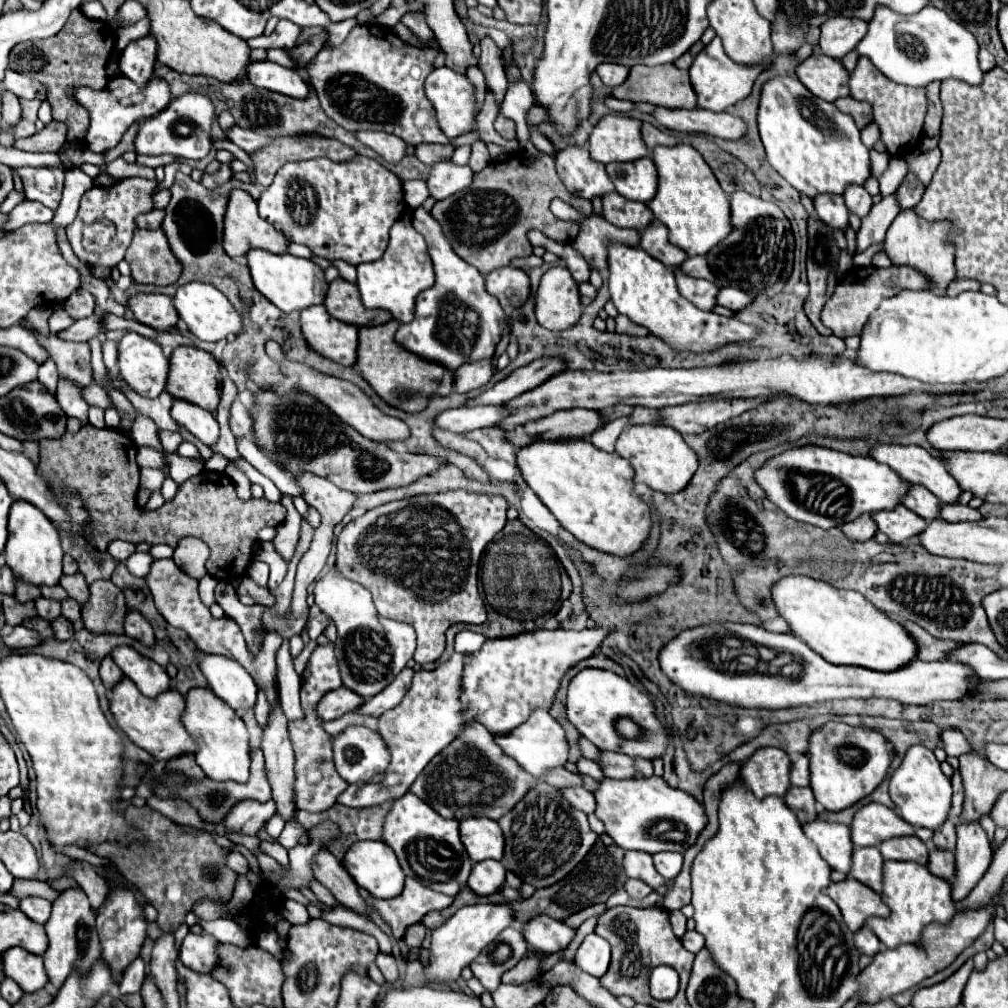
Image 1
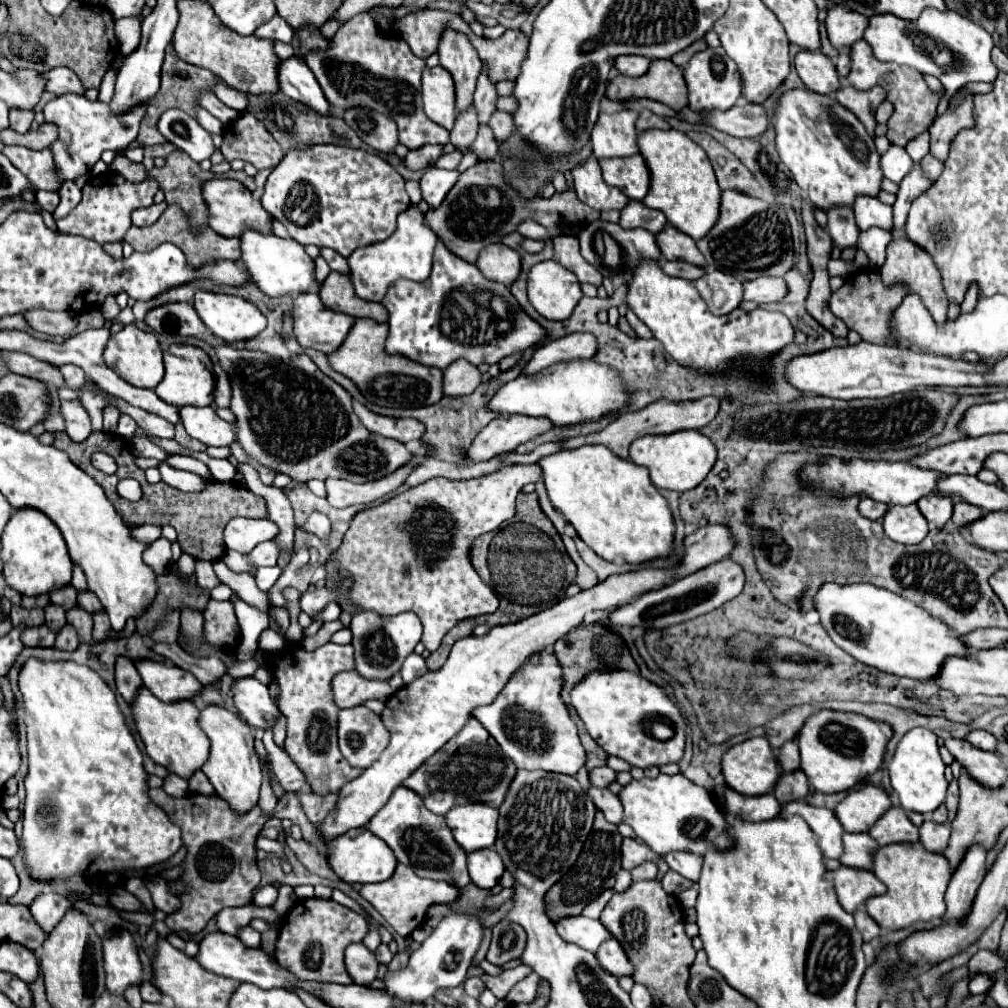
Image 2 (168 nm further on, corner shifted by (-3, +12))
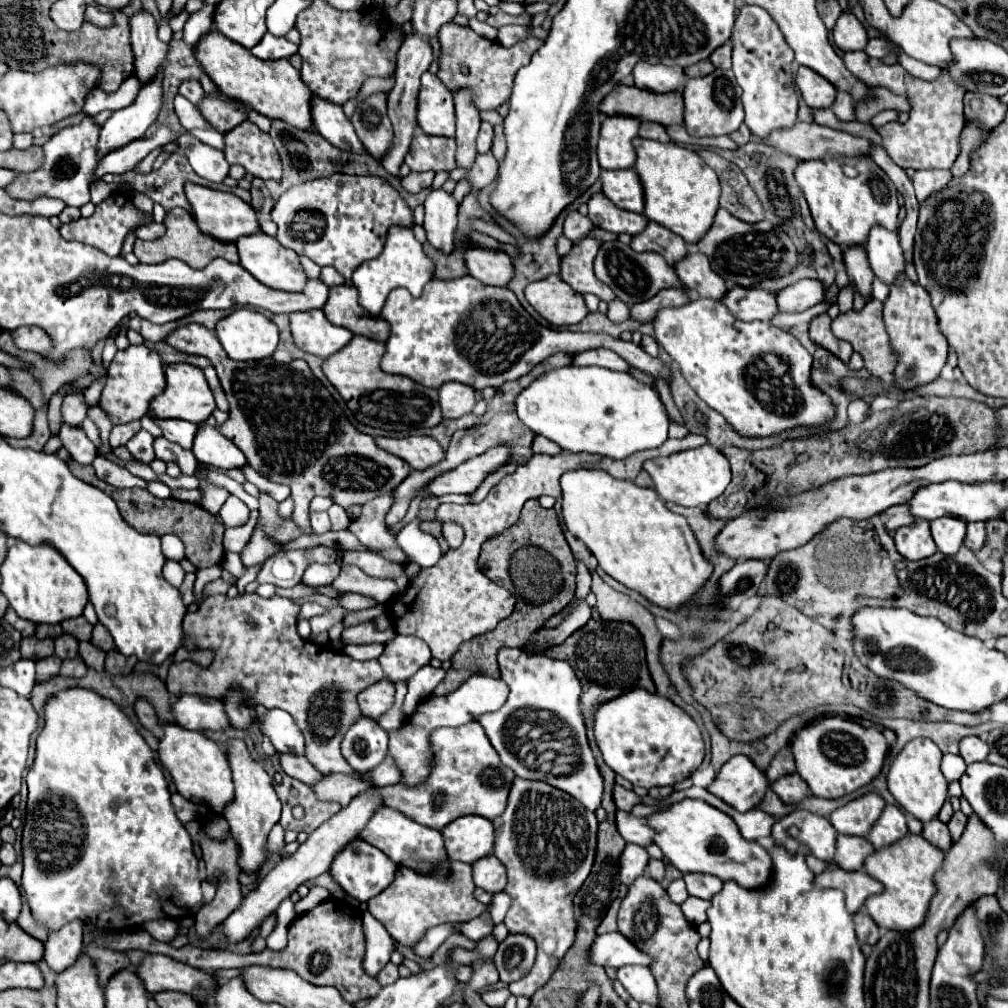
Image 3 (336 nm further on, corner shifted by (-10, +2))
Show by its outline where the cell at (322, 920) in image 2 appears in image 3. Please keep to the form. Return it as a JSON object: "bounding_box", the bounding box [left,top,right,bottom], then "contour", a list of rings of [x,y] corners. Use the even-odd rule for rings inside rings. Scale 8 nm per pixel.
{"bounding_box":[84,899,382,1003],"contour":[[[328,899],[314,907],[312,911],[298,915],[290,927],[288,927],[288,945],[282,951],[272,951],[264,949],[260,953],[248,953],[248,955],[234,955],[230,951],[216,951],[216,949],[200,949],[192,945],[184,945],[180,949],[172,947],[170,943],[160,943],[152,939],[146,931],[98,931],[98,929],[84,929],[84,945],[102,945],[108,949],[116,951],[128,951],[128,949],[144,949],[148,953],[162,953],[168,955],[176,961],[182,961],[190,967],[196,969],[238,969],[244,965],[270,965],[270,967],[284,967],[296,971],[304,981],[312,985],[332,985],[336,987],[342,997],[348,1003],[356,1003],[366,997],[376,997],[378,991],[382,989],[376,979],[364,975],[362,969],[362,959],[364,959],[364,949],[366,949],[366,937],[362,931],[362,913],[348,905],[346,901],[338,899]]]}

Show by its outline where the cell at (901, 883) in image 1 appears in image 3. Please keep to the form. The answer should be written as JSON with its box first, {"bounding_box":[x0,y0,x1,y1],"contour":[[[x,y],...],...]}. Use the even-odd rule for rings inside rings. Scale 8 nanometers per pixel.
{"bounding_box":[864,835,944,933],"contour":[[[908,835],[908,839],[900,839],[900,843],[884,847],[884,851],[874,851],[864,861],[864,869],[870,877],[878,879],[884,885],[884,893],[870,897],[864,905],[876,925],[888,931],[902,933],[918,929],[926,921],[930,901],[936,895],[934,875],[936,871],[940,871],[942,861],[944,853],[932,847],[922,835]]]}

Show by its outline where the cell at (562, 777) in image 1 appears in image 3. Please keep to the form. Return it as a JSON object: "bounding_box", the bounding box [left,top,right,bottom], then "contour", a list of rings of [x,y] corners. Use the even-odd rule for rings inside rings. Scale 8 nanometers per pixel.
{"bounding_box":[612,785,640,811],"contour":[[[614,785],[612,797],[614,797],[614,803],[616,803],[616,807],[618,807],[618,809],[622,809],[622,811],[630,811],[630,809],[632,809],[632,805],[640,803],[638,795],[636,795],[634,791],[628,791],[628,789],[624,789],[622,785]]]}

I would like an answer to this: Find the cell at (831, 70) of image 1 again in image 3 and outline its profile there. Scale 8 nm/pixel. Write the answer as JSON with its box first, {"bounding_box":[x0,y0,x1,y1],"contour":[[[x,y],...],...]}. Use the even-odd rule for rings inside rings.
{"bounding_box":[796,67,836,109],"contour":[[[800,67],[798,73],[796,73],[796,83],[798,83],[800,91],[802,91],[804,101],[812,109],[832,107],[832,103],[836,99],[836,87],[828,79],[820,77],[810,67]]]}

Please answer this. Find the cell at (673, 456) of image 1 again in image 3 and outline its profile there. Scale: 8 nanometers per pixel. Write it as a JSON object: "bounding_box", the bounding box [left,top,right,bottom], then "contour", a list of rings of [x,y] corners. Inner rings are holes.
{"bounding_box":[644,443,730,507],"contour":[[[708,443],[698,449],[650,459],[644,463],[644,471],[648,471],[648,475],[652,477],[654,487],[664,501],[672,501],[682,507],[706,507],[712,499],[722,495],[722,491],[730,483],[728,459]]]}

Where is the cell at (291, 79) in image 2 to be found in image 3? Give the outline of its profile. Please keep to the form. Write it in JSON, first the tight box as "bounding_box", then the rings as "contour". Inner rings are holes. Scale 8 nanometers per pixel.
{"bounding_box":[310,95,364,151],"contour":[[[314,95],[310,103],[312,103],[312,123],[320,135],[324,135],[332,145],[340,149],[364,151],[350,119],[342,111],[342,105],[336,105],[318,95]]]}

